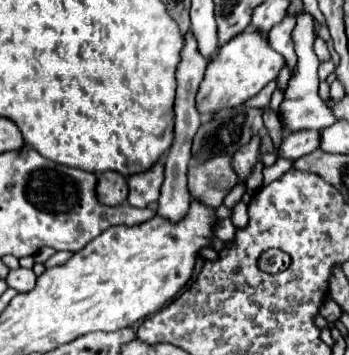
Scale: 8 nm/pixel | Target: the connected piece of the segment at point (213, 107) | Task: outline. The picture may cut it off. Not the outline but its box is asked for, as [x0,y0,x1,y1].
[196,30,284,114]

